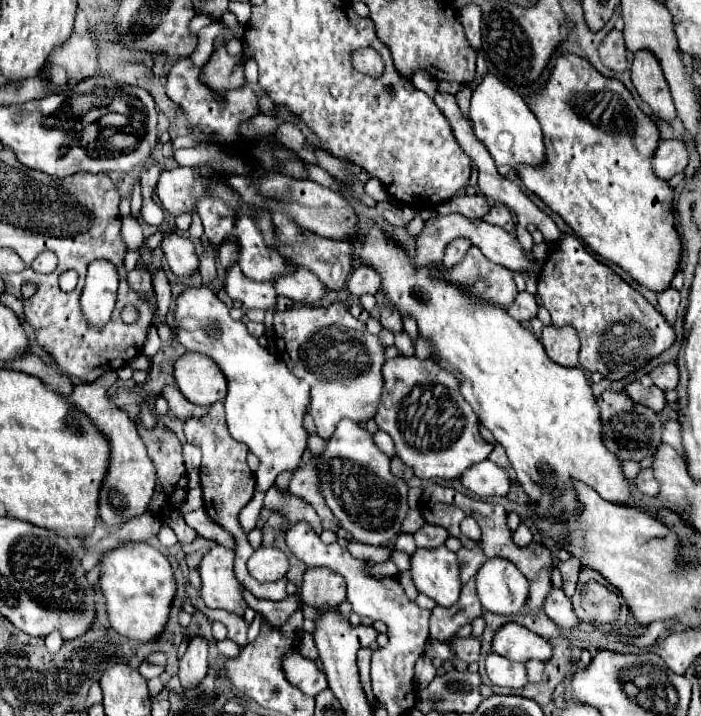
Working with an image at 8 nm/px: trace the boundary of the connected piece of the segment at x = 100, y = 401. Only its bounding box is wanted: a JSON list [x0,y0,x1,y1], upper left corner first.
[69,373,155,527]

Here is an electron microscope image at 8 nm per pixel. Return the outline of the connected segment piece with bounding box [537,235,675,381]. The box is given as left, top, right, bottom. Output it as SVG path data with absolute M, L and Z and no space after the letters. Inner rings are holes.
M563 235L559 243L551 245L549 259L543 263L537 279L537 289L541 305L551 313L553 325L571 325L577 331L581 339L581 367L591 373L599 371L609 381L631 375L675 343L675 331L665 317L571 235Z

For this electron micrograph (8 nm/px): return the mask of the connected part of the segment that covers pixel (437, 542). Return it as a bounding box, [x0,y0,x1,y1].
[413,525,449,549]

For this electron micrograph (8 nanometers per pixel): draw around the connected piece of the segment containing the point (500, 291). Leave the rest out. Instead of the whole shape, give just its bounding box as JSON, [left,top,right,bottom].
[447,247,519,309]

